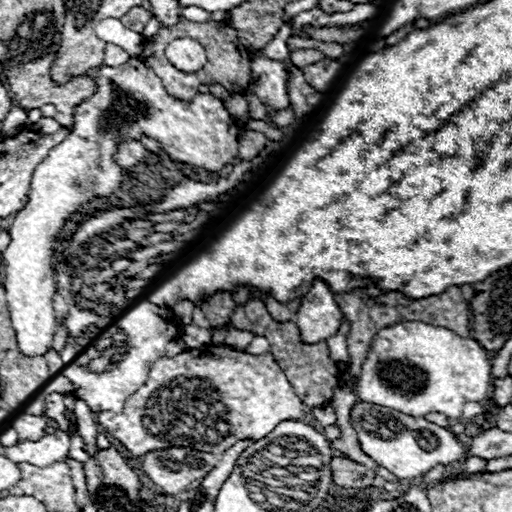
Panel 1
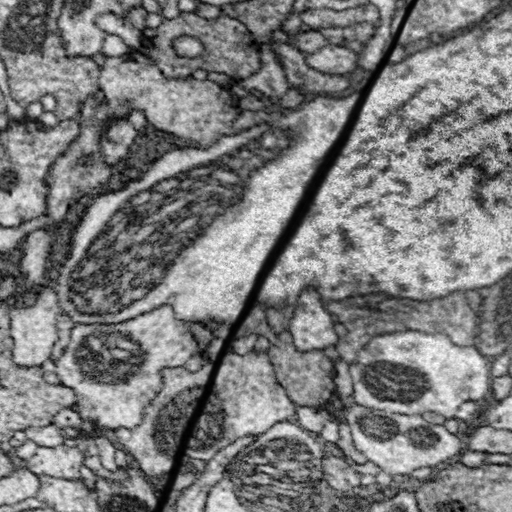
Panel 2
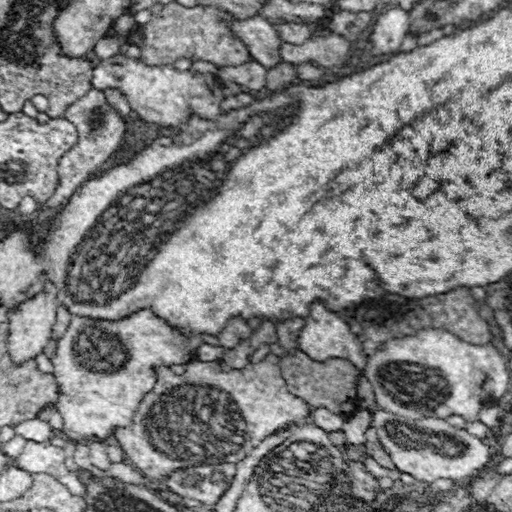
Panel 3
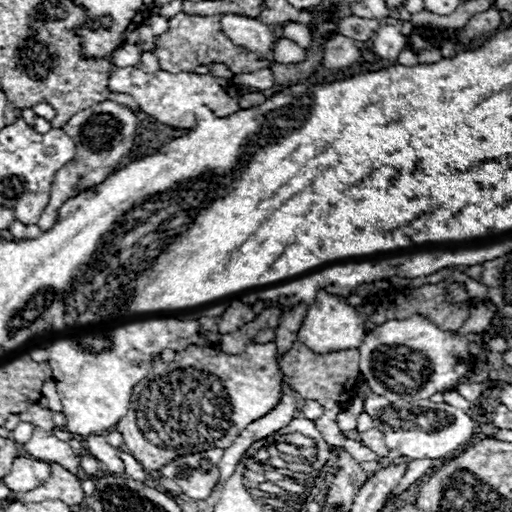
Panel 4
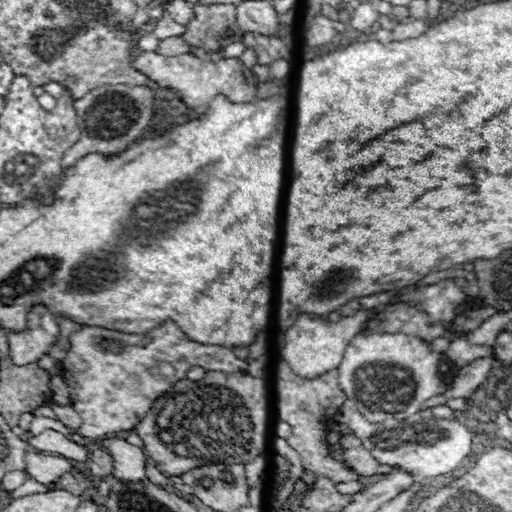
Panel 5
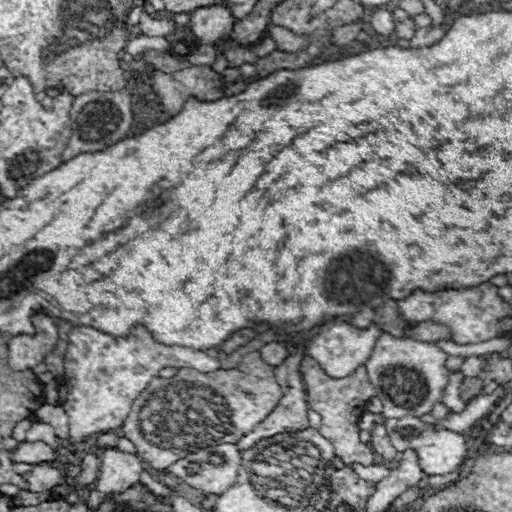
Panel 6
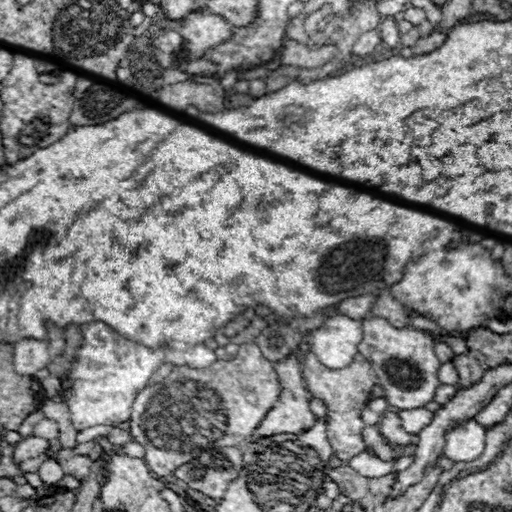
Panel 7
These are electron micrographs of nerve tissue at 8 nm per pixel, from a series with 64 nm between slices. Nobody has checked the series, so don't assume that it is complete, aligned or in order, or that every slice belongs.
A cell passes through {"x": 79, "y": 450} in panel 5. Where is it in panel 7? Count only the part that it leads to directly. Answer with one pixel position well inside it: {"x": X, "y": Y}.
{"x": 32, "y": 447}

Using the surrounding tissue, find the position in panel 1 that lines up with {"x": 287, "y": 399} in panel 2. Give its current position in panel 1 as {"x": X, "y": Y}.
{"x": 294, "y": 395}

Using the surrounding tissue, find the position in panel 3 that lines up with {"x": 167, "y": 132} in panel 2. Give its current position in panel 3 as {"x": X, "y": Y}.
{"x": 152, "y": 129}

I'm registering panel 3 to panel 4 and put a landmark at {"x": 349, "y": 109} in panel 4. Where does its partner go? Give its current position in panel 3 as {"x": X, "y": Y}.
{"x": 344, "y": 105}

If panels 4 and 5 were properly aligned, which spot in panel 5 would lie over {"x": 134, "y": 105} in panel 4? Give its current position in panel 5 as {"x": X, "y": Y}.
{"x": 150, "y": 90}

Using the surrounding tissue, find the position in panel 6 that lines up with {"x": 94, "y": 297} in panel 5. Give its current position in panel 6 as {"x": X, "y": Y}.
{"x": 84, "y": 294}

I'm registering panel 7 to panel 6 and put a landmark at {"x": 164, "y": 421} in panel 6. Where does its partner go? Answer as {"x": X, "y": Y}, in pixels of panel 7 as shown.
{"x": 165, "y": 421}

